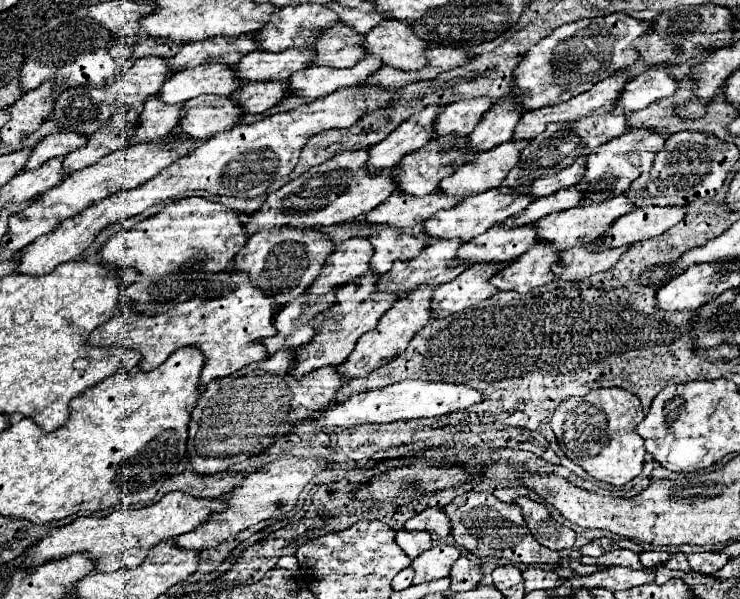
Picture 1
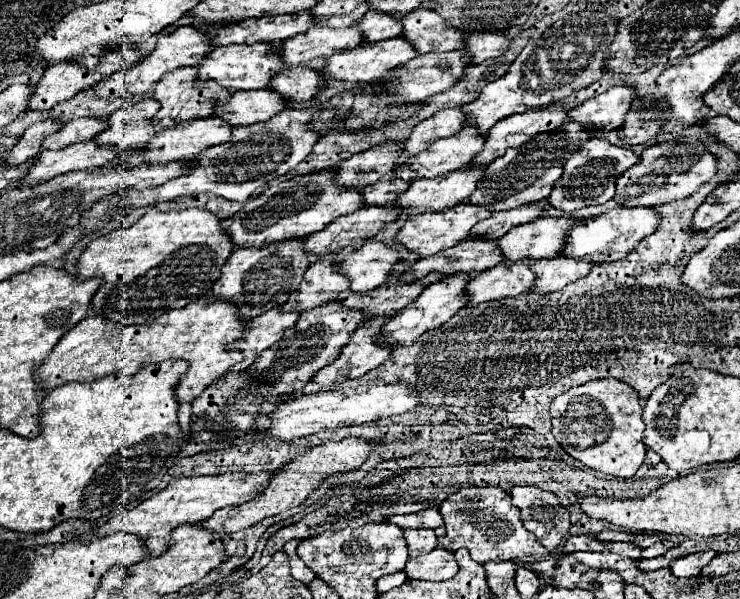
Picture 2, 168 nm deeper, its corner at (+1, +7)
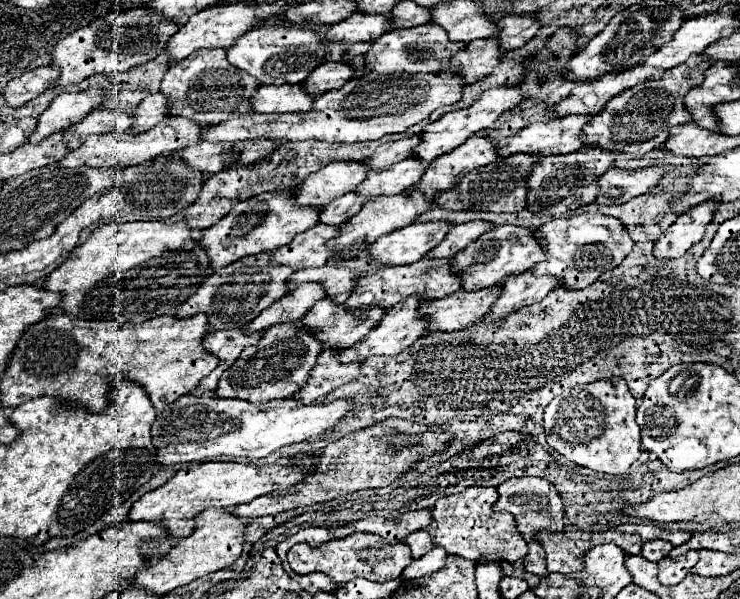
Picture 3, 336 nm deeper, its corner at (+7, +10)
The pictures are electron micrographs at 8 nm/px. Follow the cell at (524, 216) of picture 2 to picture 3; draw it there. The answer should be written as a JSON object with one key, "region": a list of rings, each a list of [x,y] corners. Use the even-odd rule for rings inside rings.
{"region":[[[473,220],[473,222],[457,224],[457,226],[453,226],[453,230],[449,230],[445,240],[427,254],[427,258],[455,256],[457,250],[465,250],[465,246],[475,242],[475,238],[479,238],[481,234],[485,234],[493,228],[495,228],[495,224],[487,222],[487,220]]]}

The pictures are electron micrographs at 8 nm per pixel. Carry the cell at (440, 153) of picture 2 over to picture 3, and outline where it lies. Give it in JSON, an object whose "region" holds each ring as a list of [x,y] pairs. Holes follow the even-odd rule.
{"region":[[[409,156],[385,170],[371,170],[367,180],[357,188],[357,192],[361,192],[367,200],[373,200],[381,194],[399,194],[415,186],[423,178],[427,168],[427,160]]]}

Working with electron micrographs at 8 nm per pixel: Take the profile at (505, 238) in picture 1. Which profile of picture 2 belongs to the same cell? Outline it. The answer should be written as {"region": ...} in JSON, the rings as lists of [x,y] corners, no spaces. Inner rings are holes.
{"region":[[[465,239],[443,253],[435,253],[431,257],[423,257],[415,261],[403,275],[403,283],[413,283],[429,273],[439,273],[443,277],[457,273],[481,273],[485,269],[493,269],[503,261],[499,247],[491,239]]]}

